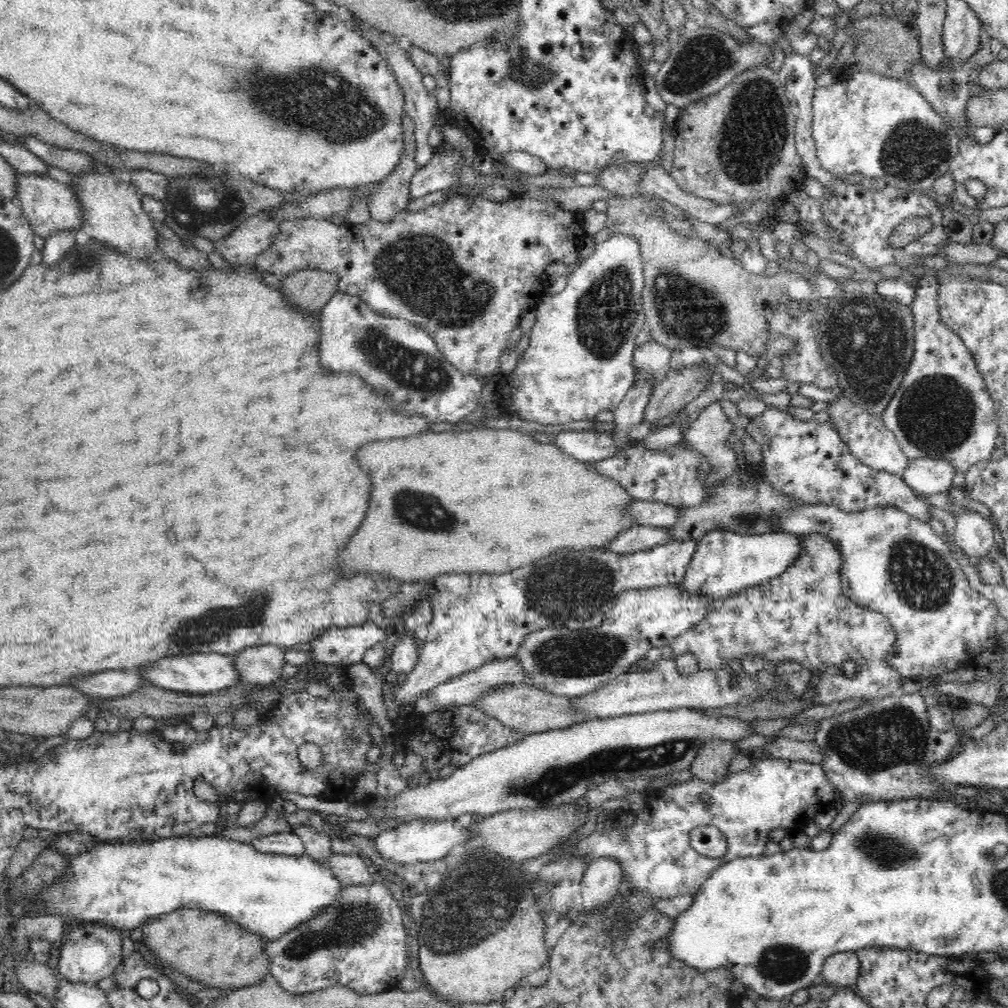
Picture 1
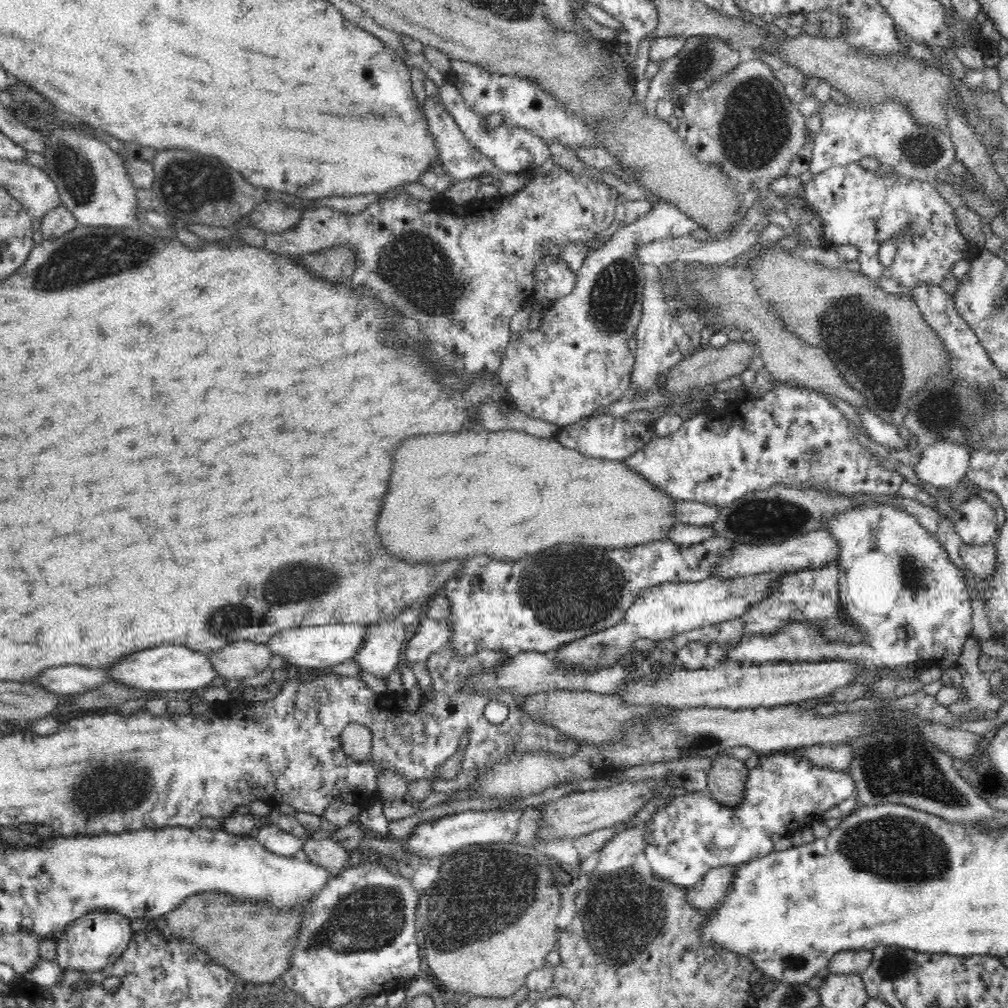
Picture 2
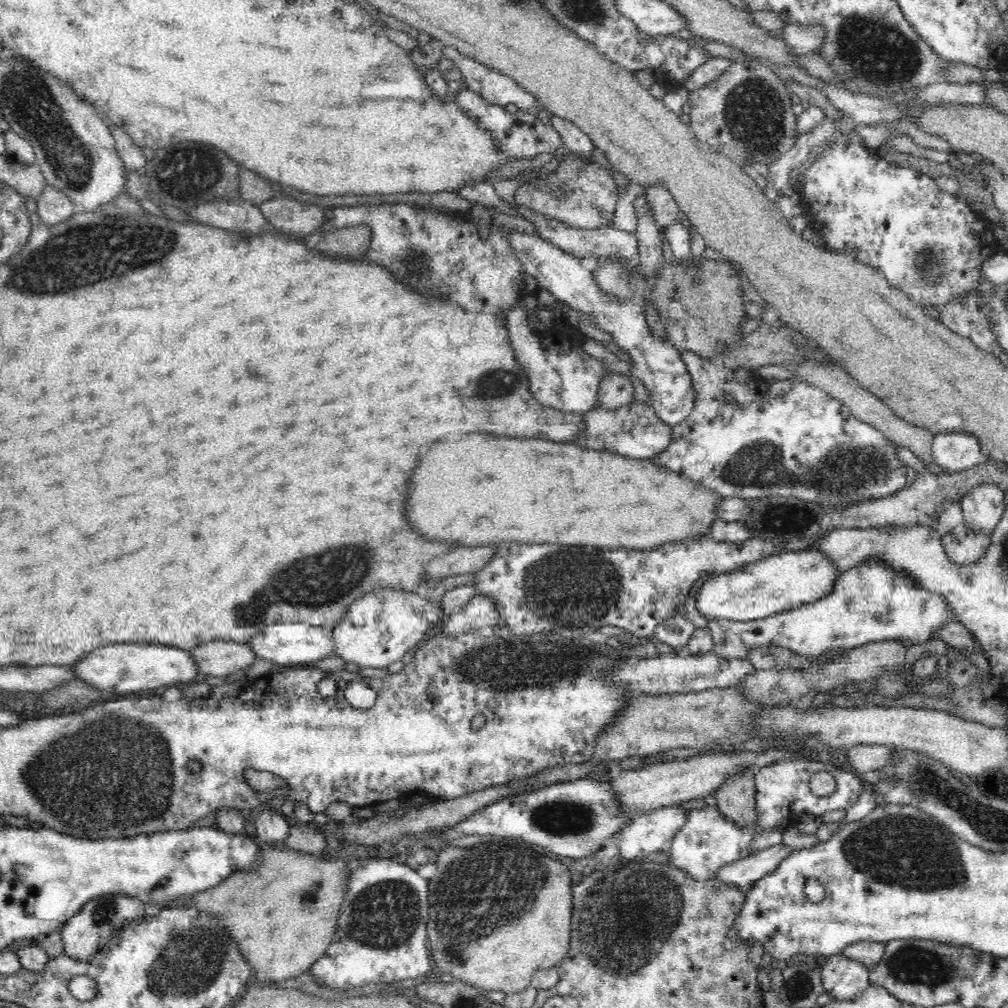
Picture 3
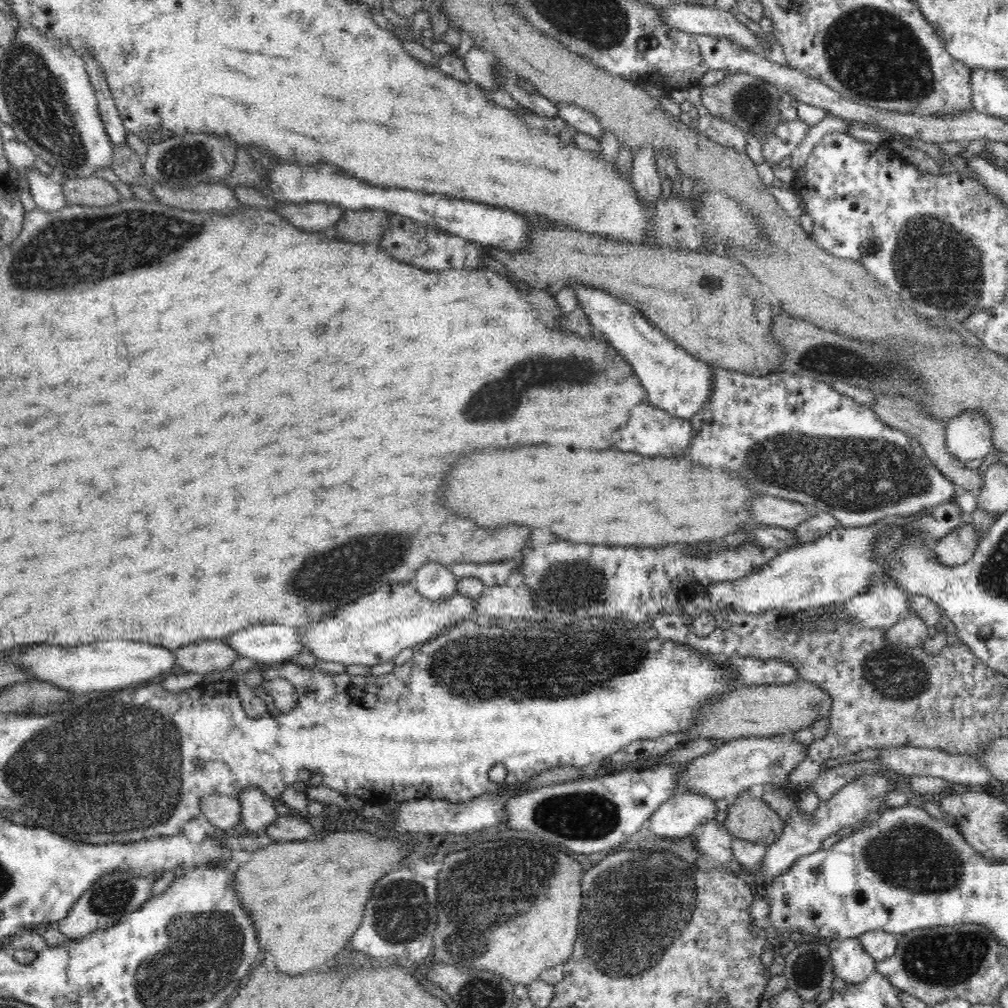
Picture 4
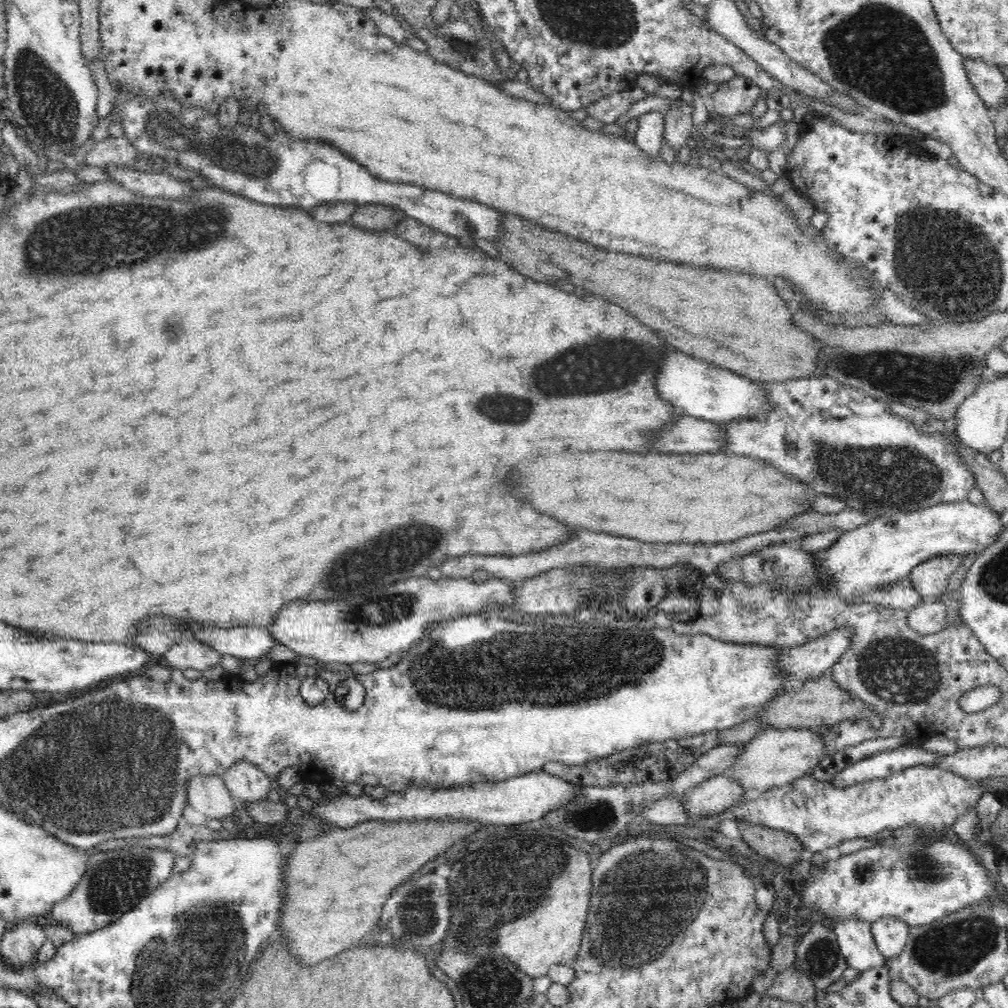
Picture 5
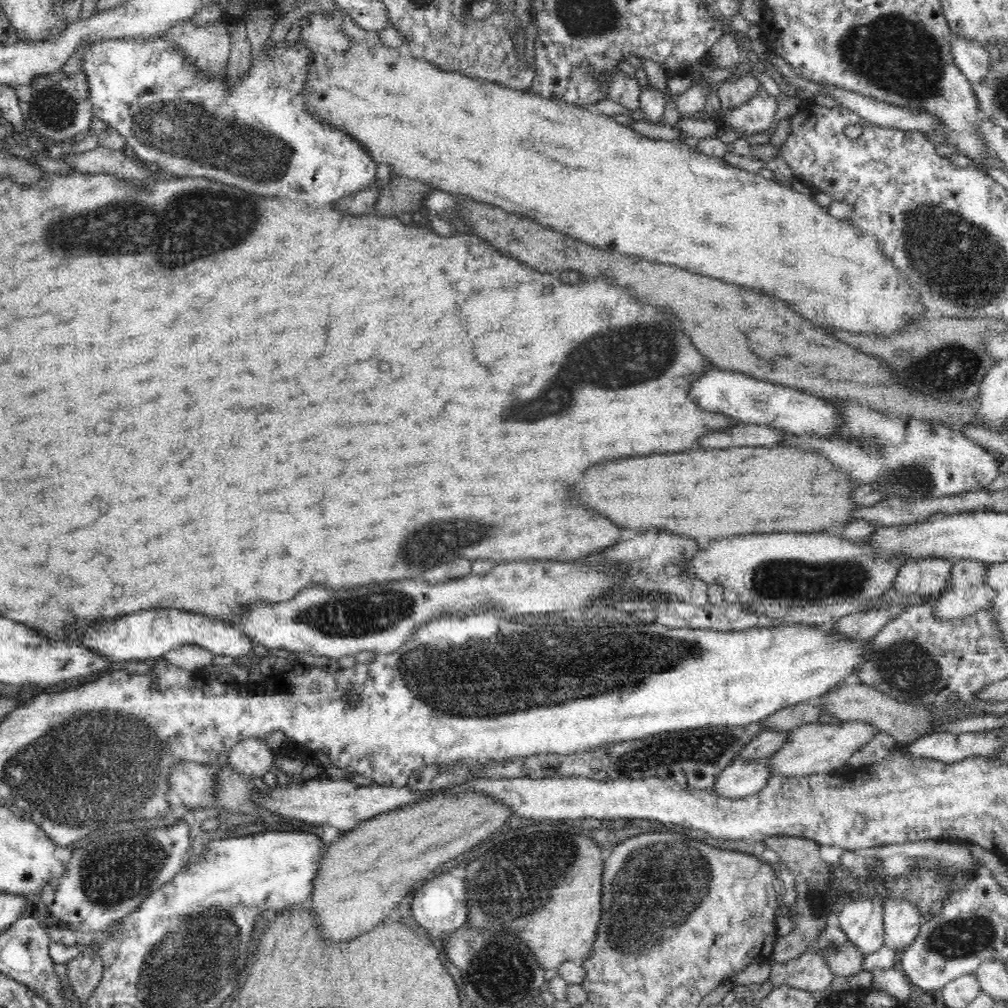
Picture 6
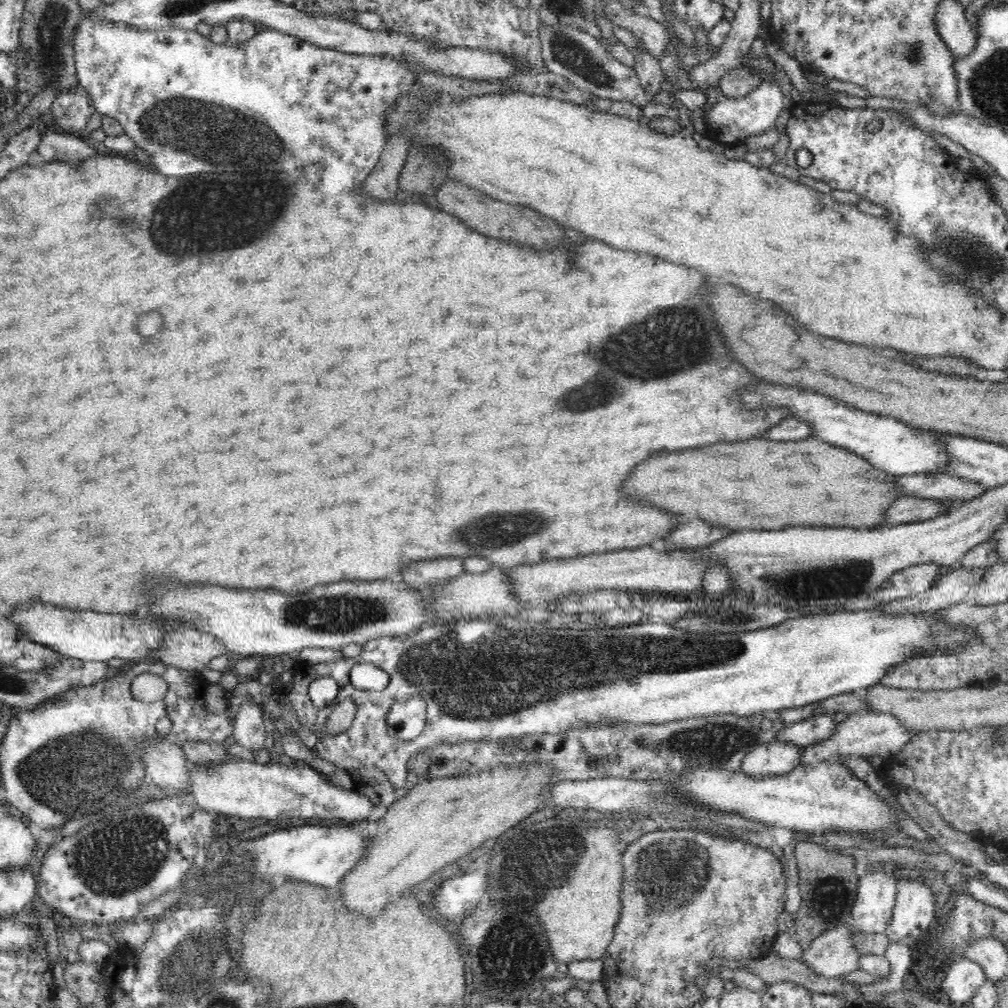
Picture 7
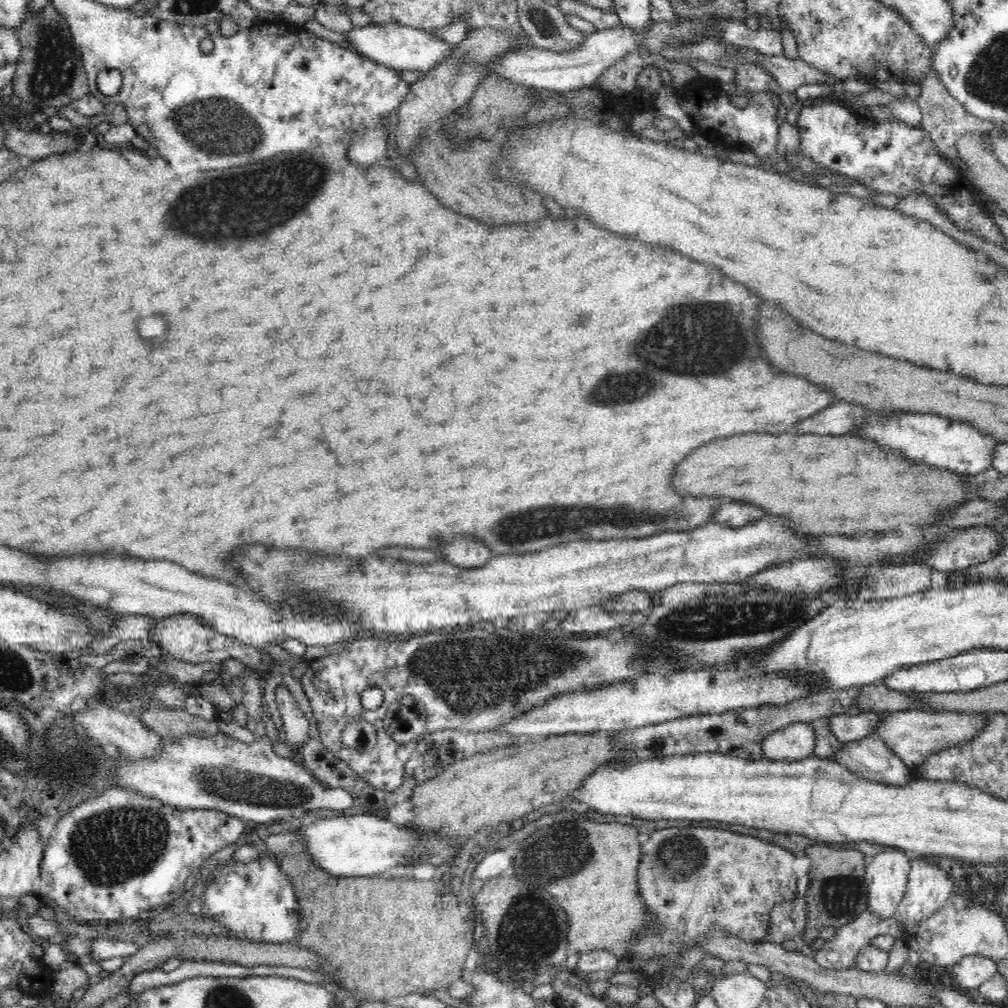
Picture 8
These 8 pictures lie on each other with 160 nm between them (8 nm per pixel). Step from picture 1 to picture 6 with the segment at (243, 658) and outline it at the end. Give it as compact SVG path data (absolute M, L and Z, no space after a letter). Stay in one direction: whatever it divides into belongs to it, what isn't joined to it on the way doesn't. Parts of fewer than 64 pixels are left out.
M185 644L167 652L163 657L170 665L185 669L188 673L212 667L215 654L198 645Z

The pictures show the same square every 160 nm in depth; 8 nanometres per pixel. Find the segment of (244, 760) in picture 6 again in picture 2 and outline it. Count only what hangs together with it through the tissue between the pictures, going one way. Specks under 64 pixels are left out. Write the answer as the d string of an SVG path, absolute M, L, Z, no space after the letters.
M261 823L257 834L257 841L264 849L280 856L292 857L302 855L307 838L300 838L282 831L274 825Z

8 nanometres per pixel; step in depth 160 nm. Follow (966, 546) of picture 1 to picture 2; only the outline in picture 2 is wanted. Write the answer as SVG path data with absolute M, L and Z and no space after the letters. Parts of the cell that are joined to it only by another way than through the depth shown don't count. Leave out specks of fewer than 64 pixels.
M978 496L967 497L954 510L953 525L957 536L968 546L984 546L992 542L996 532L996 511Z

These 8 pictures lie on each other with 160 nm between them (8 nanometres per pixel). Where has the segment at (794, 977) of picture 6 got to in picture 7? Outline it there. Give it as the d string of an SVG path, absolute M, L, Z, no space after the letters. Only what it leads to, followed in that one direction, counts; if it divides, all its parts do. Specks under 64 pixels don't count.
M844 925L822 933L803 949L800 961L808 965L814 975L844 977L858 968L861 957L852 945L851 933Z

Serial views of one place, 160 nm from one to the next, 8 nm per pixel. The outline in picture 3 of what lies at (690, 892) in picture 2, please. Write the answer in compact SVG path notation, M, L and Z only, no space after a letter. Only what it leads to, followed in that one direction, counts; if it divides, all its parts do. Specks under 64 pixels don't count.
M782 843L770 846L718 868L710 879L736 887L743 893L748 892L752 888L754 880L760 880L766 874L770 874L772 870L776 870L778 862L784 860L790 852L792 852L792 848L788 848Z

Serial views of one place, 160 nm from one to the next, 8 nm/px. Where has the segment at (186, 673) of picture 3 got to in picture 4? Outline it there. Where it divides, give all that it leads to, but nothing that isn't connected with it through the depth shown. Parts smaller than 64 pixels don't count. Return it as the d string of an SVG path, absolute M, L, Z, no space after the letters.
M110 640L110 642L93 642L74 645L74 648L60 648L60 646L35 646L28 652L14 654L10 662L22 665L24 669L32 671L38 681L50 682L54 686L72 690L72 692L100 692L100 690L118 690L133 687L135 684L145 685L148 682L161 681L170 675L176 663L174 651L160 645L138 642L134 640Z

